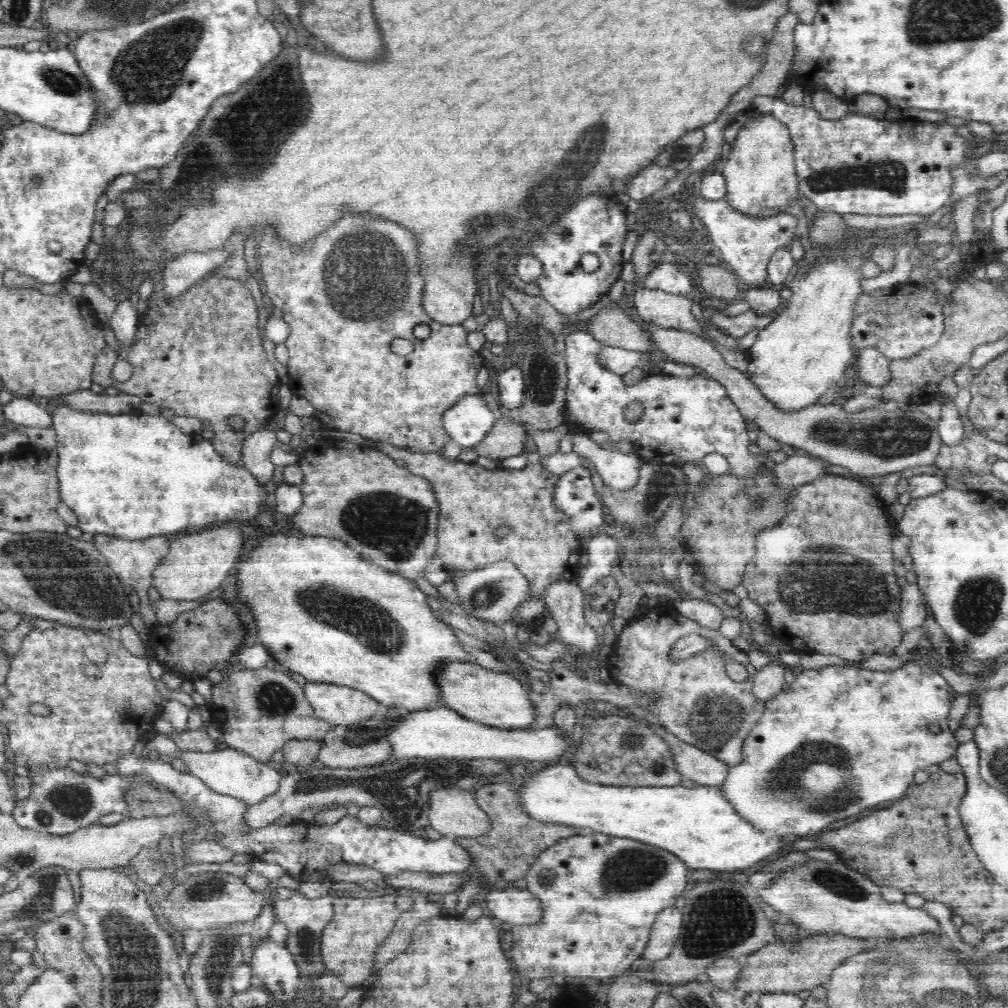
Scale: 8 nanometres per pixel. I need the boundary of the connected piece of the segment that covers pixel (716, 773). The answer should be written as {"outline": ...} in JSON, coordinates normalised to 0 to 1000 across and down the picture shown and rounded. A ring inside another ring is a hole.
{"outline":[[[646,720],[654,730],[664,736],[668,754],[671,755],[677,773],[688,774],[693,779],[704,781],[714,780],[719,775],[724,761],[719,755],[712,754],[706,747],[692,743],[690,739],[673,733],[659,721]]]}

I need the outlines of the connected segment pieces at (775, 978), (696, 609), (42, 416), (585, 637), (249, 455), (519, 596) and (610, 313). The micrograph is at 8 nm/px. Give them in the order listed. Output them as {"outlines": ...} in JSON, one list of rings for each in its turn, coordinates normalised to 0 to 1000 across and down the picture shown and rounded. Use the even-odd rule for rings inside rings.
{"outlines":[[[[834,927],[807,928],[795,937],[794,943],[782,943],[777,937],[764,937],[742,946],[740,960],[733,964],[725,982],[735,988],[744,984],[754,986],[790,986],[794,982],[804,982],[808,976],[821,974],[827,962],[841,950],[864,944],[871,940],[865,932],[835,929]]],[[[676,595],[666,596],[669,606],[681,611],[684,615],[690,617],[692,620],[712,625],[718,611],[714,603],[711,603],[704,596],[698,595]]],[[[26,394],[14,395],[9,401],[2,403],[5,417],[14,419],[16,423],[48,425],[53,421],[52,411],[42,398]]],[[[572,576],[550,578],[540,594],[541,608],[553,620],[556,633],[569,646],[587,648],[594,644],[595,627],[583,620],[579,610],[578,584]]],[[[266,421],[242,437],[239,446],[241,463],[247,465],[260,480],[266,478],[272,470],[273,462],[268,457],[268,447],[275,437],[274,429]]],[[[492,558],[466,567],[453,567],[449,564],[445,567],[445,575],[452,580],[454,586],[455,601],[462,606],[463,612],[468,611],[497,621],[508,614],[508,608],[519,596],[524,595],[523,575],[510,559]]],[[[595,308],[595,312],[583,321],[582,331],[597,340],[598,343],[613,344],[621,347],[638,349],[647,345],[645,331],[627,318],[623,312],[613,308]]]]}

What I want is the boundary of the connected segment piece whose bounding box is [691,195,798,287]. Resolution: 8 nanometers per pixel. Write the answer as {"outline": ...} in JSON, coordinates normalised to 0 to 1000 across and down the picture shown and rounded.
{"outline":[[[690,194],[687,198],[686,209],[698,222],[703,230],[703,238],[715,248],[720,264],[746,285],[760,285],[762,280],[762,262],[772,246],[786,239],[792,216],[780,211],[750,216],[728,208],[719,197],[698,198]]]}

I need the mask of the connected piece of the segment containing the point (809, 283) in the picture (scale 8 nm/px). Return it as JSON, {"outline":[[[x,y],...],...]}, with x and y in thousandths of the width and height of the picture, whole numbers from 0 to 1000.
{"outline":[[[885,227],[875,229],[875,235],[867,233],[865,236],[855,237],[854,240],[845,240],[841,245],[835,245],[833,250],[824,250],[823,246],[810,248],[810,262],[806,262],[804,270],[790,273],[782,282],[786,292],[780,299],[778,308],[770,313],[762,323],[753,326],[748,341],[740,347],[742,364],[738,371],[756,388],[758,396],[770,404],[770,408],[784,411],[811,401],[813,393],[819,391],[822,385],[828,384],[829,379],[837,374],[839,365],[849,356],[843,327],[845,308],[851,300],[851,294],[855,292],[853,280],[858,277],[853,266],[860,260],[861,249],[879,235],[888,233]]]}

